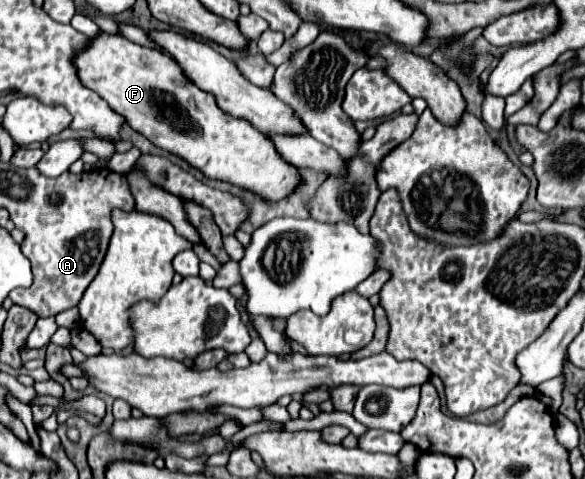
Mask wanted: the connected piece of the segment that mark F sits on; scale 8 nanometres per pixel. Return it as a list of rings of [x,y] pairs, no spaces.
[[[100,34],[90,42],[88,50],[80,52],[74,58],[74,64],[78,68],[78,76],[82,84],[94,90],[96,94],[100,94],[112,106],[114,112],[126,118],[126,122],[136,132],[144,134],[154,146],[184,158],[190,166],[198,168],[206,178],[240,186],[260,196],[266,202],[280,202],[288,198],[302,184],[298,168],[290,166],[288,162],[282,162],[282,156],[278,154],[278,150],[274,150],[274,144],[266,134],[258,132],[250,122],[242,118],[234,118],[224,110],[220,110],[214,94],[206,94],[204,90],[198,90],[198,86],[194,86],[194,82],[190,82],[182,74],[182,68],[168,54],[138,46],[118,34],[116,36]]]

